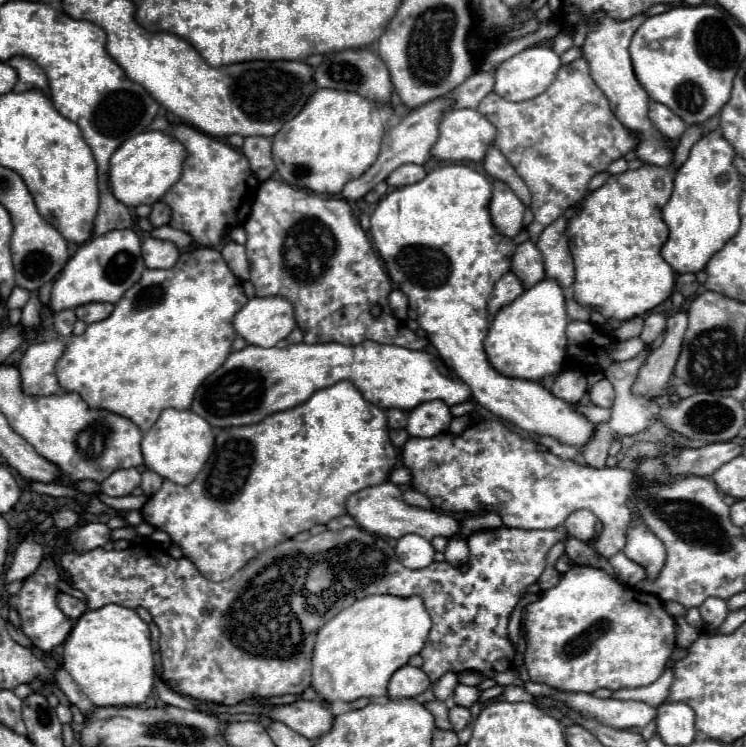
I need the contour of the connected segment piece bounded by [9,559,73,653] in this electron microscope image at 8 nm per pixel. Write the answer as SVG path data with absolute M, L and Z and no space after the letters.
M43 559L39 569L31 577L25 579L21 591L17 595L13 595L11 601L9 601L13 607L19 609L23 633L43 653L51 653L57 645L61 645L67 639L67 635L69 635L69 631L73 627L73 621L67 619L61 609L57 609L57 601L55 601L55 597L57 597L57 587L55 587L57 581L59 581L57 565L53 563L53 559Z

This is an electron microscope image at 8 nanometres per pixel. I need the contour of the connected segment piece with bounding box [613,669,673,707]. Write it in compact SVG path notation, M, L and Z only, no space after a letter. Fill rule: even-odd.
M667 669L655 683L651 683L647 687L639 687L639 689L619 689L619 691L613 693L613 697L617 697L617 699L637 699L637 701L645 701L645 703L657 707L667 699L671 681L673 681L673 671Z

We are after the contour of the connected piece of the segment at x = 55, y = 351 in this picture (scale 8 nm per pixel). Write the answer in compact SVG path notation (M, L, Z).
M57 339L29 345L17 363L25 395L55 395L61 391L55 377L55 363L63 351L65 345Z

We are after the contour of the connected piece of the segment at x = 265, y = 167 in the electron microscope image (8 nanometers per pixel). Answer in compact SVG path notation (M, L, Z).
M247 137L241 151L249 159L251 171L257 175L259 181L267 181L273 175L275 165L271 159L271 139L269 137Z

